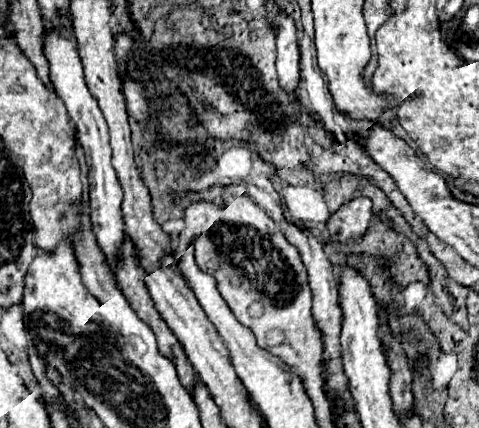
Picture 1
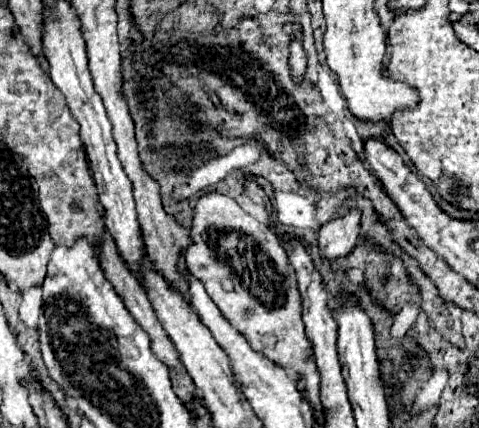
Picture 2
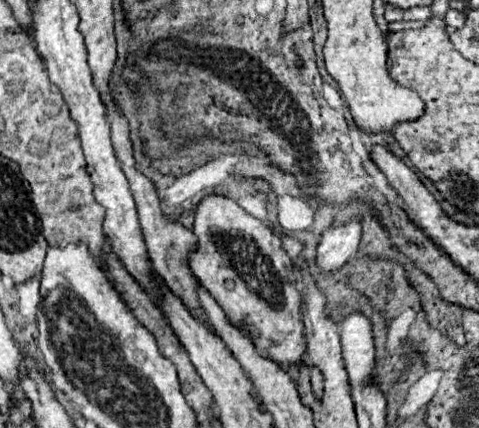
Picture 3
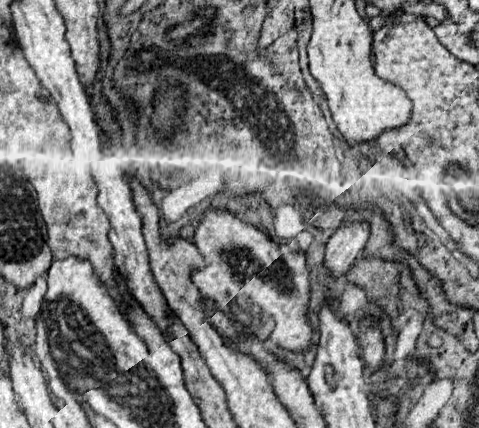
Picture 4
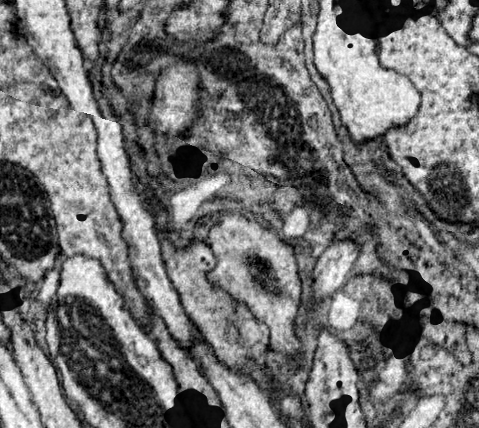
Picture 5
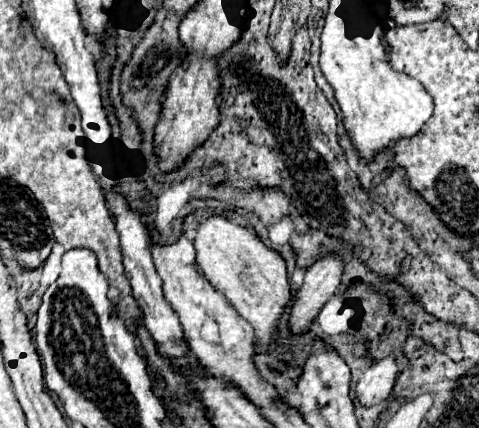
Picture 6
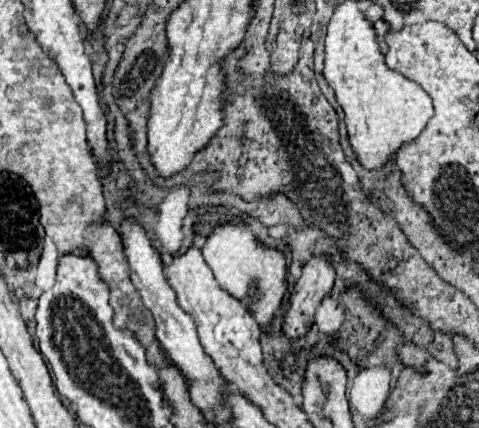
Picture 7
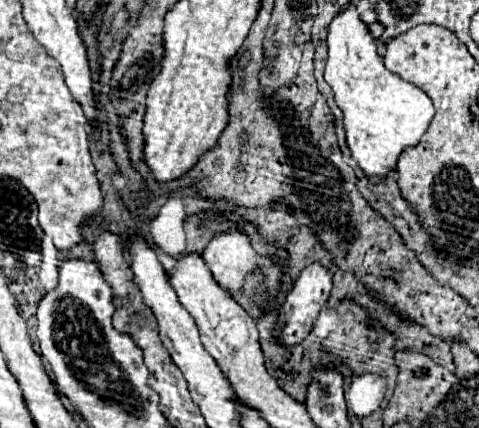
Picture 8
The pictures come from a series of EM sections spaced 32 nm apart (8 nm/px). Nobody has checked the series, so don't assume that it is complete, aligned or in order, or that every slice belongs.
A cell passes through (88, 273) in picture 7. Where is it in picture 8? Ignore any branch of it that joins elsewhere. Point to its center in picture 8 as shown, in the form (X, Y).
(103, 372)

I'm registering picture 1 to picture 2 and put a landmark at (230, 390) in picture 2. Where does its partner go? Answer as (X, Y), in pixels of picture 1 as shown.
(235, 385)

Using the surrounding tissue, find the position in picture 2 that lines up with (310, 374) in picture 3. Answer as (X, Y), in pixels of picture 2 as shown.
(308, 374)

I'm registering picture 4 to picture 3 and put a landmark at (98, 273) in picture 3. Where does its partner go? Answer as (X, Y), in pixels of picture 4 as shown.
(99, 283)

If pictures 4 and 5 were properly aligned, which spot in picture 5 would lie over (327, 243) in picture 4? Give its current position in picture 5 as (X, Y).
(321, 253)

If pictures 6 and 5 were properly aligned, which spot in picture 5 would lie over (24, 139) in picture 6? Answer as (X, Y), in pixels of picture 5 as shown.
(36, 132)

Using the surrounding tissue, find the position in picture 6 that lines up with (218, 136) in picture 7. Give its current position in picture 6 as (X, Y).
(219, 136)

